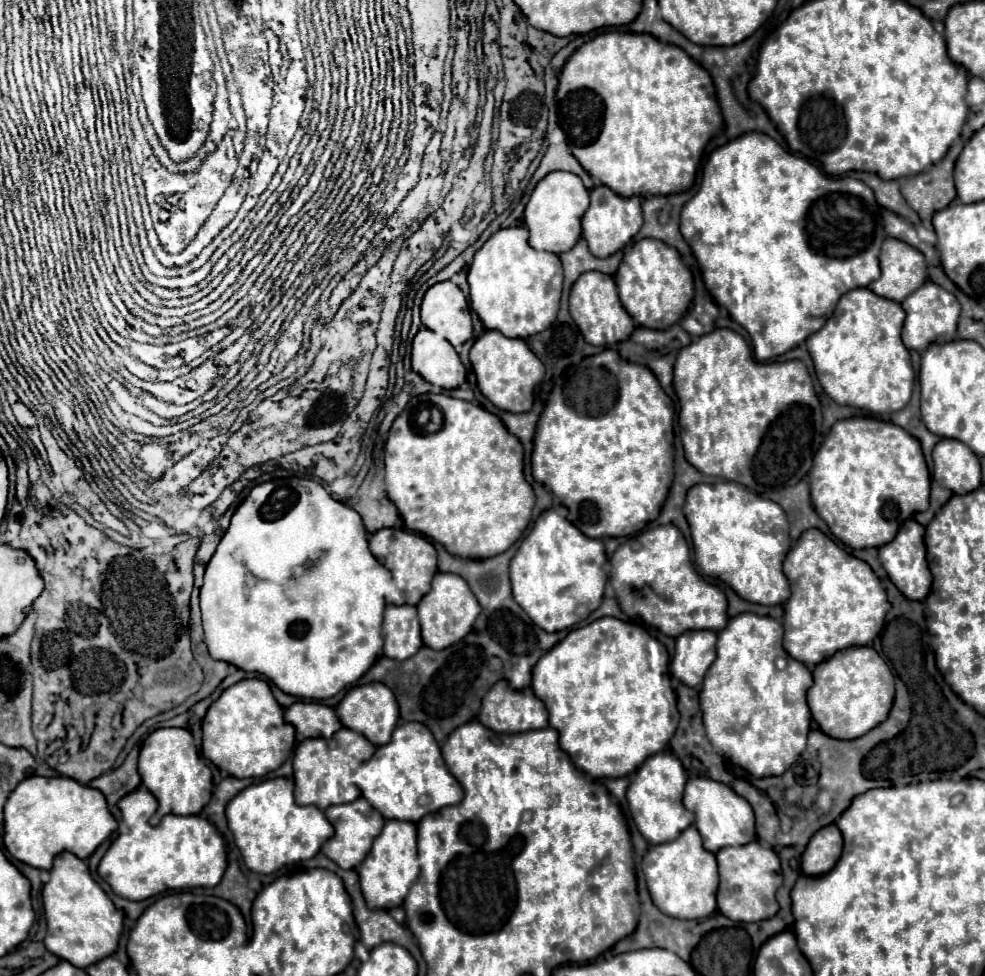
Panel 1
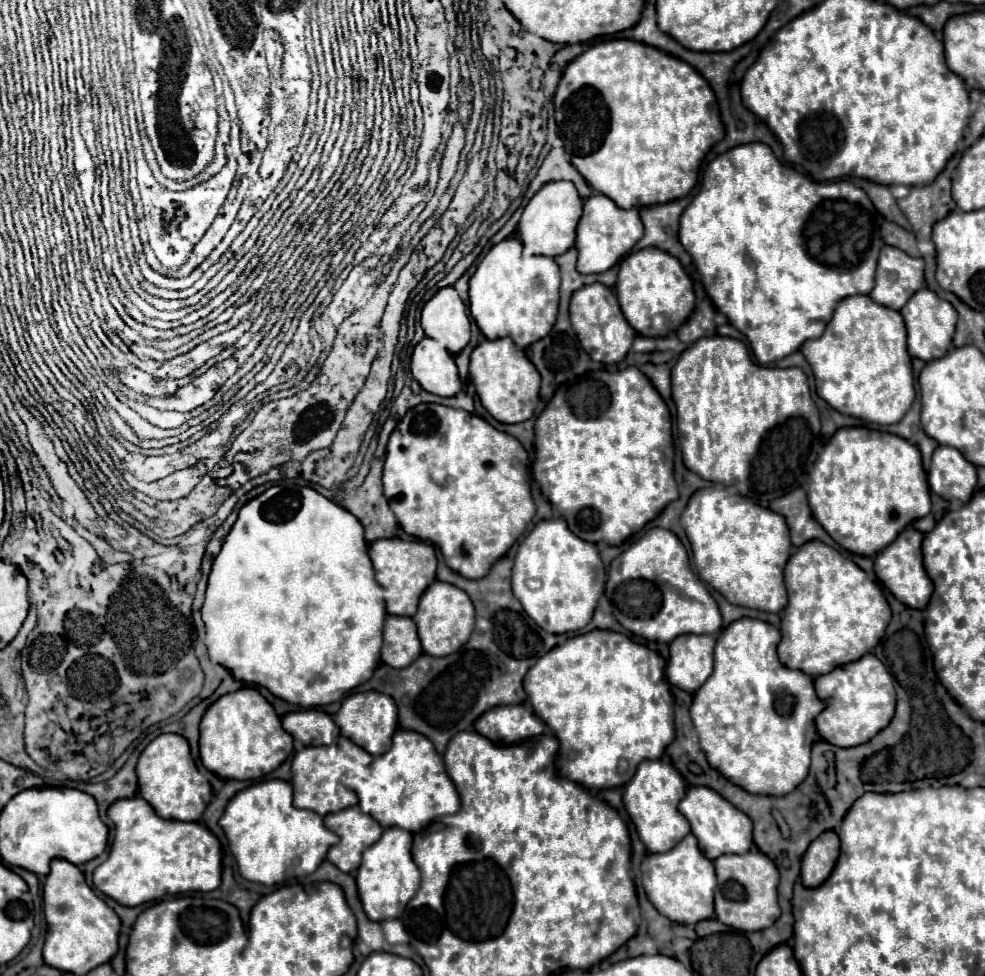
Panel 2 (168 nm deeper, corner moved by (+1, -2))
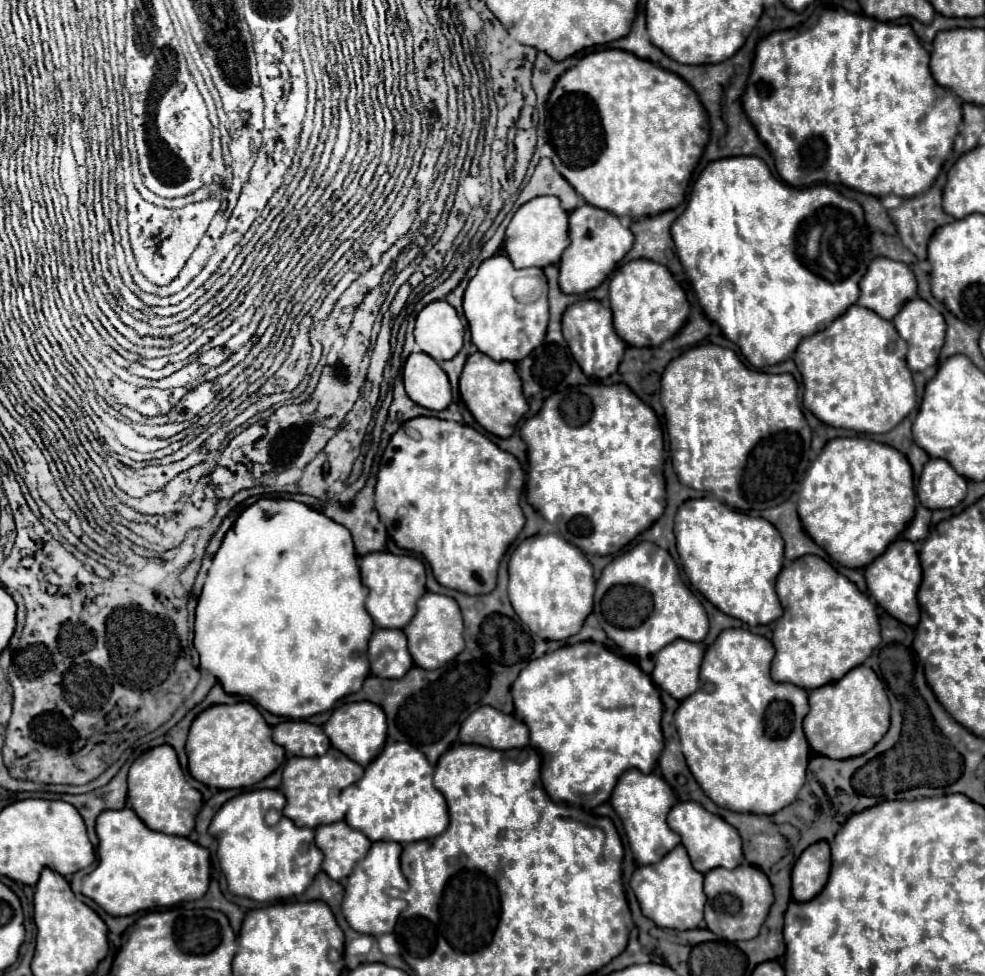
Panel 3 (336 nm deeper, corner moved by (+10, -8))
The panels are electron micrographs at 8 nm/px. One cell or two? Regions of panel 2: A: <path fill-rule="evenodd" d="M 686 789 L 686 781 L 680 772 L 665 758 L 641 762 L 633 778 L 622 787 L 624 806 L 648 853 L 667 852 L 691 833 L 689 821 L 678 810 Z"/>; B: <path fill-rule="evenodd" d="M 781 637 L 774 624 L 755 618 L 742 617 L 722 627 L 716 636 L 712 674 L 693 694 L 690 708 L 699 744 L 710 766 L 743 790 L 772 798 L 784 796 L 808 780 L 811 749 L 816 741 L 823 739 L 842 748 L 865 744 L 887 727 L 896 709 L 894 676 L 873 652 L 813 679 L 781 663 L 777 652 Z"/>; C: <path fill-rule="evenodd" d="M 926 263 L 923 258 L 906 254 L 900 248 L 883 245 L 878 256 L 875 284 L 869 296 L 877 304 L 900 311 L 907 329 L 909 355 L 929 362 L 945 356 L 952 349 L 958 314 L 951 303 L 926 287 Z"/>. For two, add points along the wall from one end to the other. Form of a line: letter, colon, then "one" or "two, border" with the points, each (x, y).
A: one
B: two, border (814, 679), (814, 692), (825, 704), (813, 722), (820, 738)
C: two, border (925, 287), (923, 286), (918, 289), (905, 302), (900, 311)

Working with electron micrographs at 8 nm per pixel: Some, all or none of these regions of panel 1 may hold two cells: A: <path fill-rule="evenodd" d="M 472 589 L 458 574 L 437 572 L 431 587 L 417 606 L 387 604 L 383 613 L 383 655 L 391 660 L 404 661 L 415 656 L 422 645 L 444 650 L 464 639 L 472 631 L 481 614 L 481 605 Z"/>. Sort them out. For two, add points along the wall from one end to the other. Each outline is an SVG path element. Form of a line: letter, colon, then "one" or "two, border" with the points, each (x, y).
A: two, border (415, 607), (419, 626), (423, 644)

